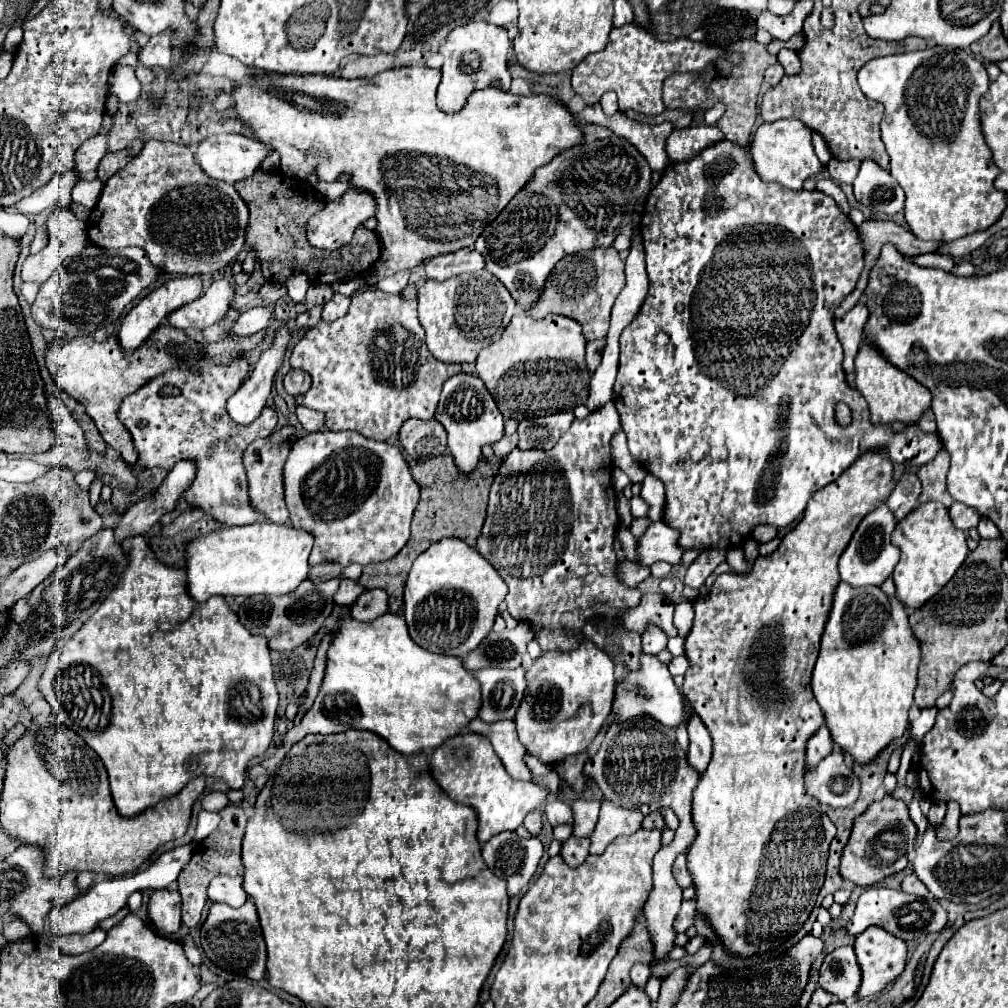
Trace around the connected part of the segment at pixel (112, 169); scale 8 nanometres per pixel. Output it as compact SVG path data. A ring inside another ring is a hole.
M109 152L97 166L97 176L101 182L107 182L111 174L115 174L119 168L123 168L123 164L127 164L127 152Z

